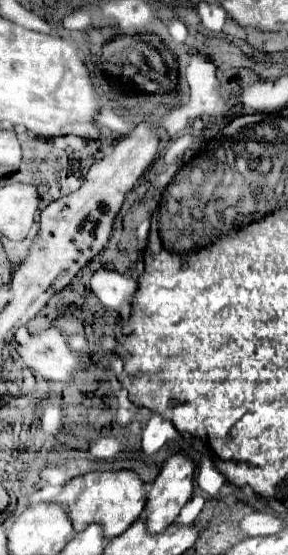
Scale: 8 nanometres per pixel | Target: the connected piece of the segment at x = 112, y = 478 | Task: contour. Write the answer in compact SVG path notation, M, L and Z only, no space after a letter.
M131 469L121 471L93 471L81 477L73 477L59 497L53 501L67 507L67 513L73 521L75 531L83 531L89 523L101 523L105 537L121 535L135 519L139 519L141 511L145 509L145 483L141 477Z

